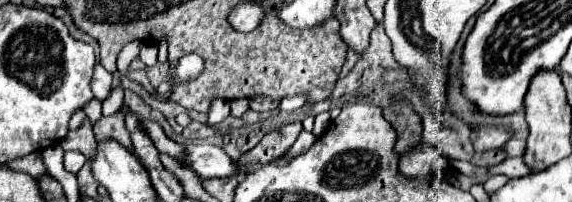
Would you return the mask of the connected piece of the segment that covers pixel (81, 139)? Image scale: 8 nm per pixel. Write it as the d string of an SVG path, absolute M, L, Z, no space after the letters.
M86 118L78 130L70 130L64 136L64 140L60 142L60 146L64 150L78 150L86 158L90 158L94 154L94 150L96 150L96 140L94 140L94 132L92 132L90 120Z

